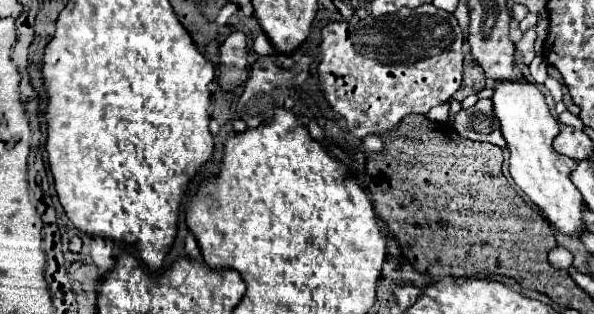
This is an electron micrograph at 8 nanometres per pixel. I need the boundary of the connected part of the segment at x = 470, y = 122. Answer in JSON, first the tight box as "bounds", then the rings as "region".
{"bounds":[457,100,505,148],"region":[[[479,100],[475,106],[457,114],[457,134],[477,142],[491,142],[505,148],[505,140],[499,130],[499,120],[493,114],[491,100]]]}

